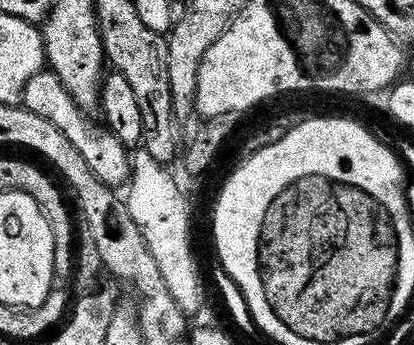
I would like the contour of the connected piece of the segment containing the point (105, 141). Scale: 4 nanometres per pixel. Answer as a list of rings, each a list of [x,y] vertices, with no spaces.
[[[42,67],[38,73],[31,75],[31,79],[27,79],[23,105],[24,108],[35,111],[35,115],[43,115],[47,123],[55,123],[55,127],[59,127],[59,131],[63,131],[63,135],[71,139],[71,147],[75,147],[75,151],[83,155],[87,167],[91,167],[93,174],[103,184],[118,187],[117,185],[124,186],[128,182],[131,176],[130,150],[123,143],[119,143],[119,139],[115,139],[110,129],[89,125],[88,119],[85,118],[88,117],[86,110],[80,109],[71,99],[71,95],[59,83],[52,69]]]

